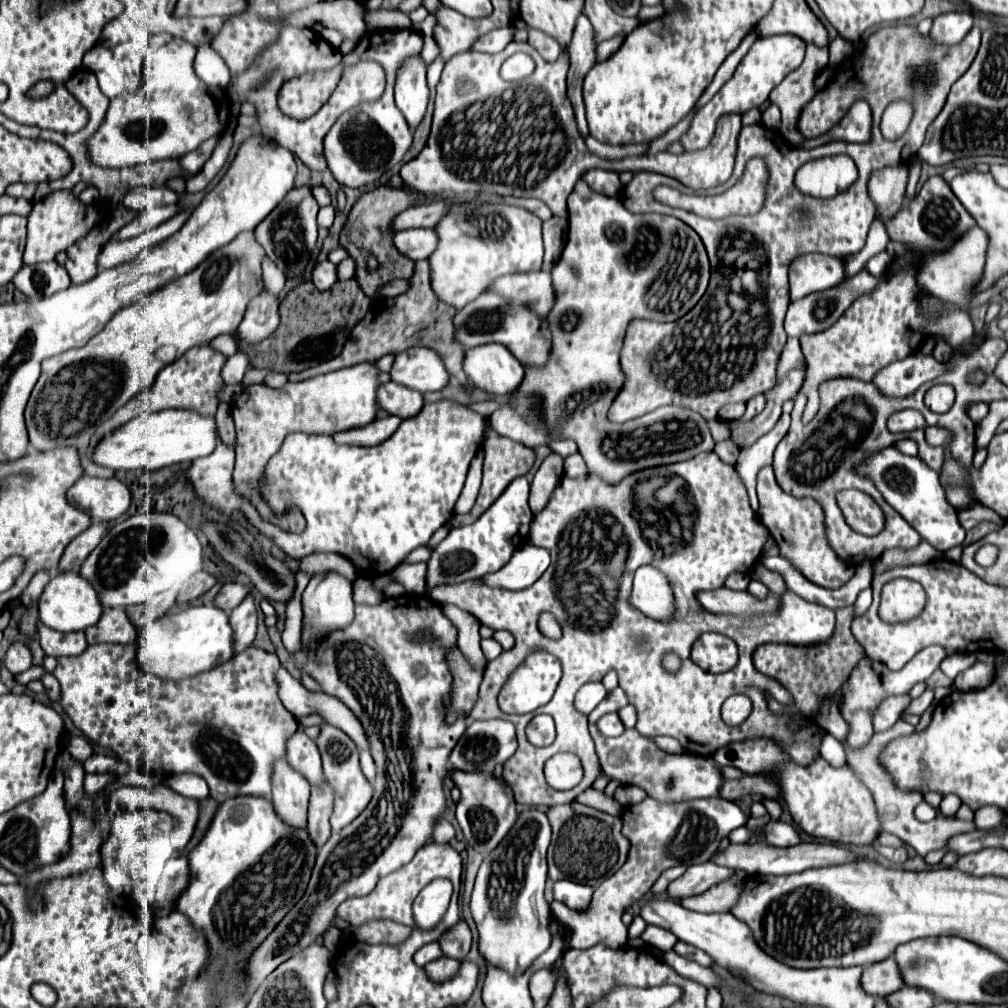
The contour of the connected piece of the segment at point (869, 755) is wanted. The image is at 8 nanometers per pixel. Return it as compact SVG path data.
M896 721L890 729L886 729L882 733L874 733L872 741L868 743L868 747L862 749L860 753L852 753L846 747L846 755L848 755L848 765L858 773L858 777L864 781L864 785L874 795L874 801L876 801L876 807L878 807L878 813L880 813L880 821L882 821L882 829L888 831L888 833L892 833L892 835L896 835L896 837L900 837L910 847L914 847L920 857L926 857L930 851L936 851L936 845L932 845L932 841L936 841L936 825L948 825L948 827L956 827L958 825L958 831L960 833L974 831L976 825L972 821L974 811L970 807L966 809L968 821L960 821L956 817L944 817L944 815L938 815L934 821L931 821L931 824L922 823L922 821L916 819L914 807L918 805L918 801L922 801L922 793L920 791L904 791L904 789L898 789L896 779L888 775L888 769L884 769L884 765L880 761L886 745L890 745L890 741L894 741L898 737L904 737L904 735L912 735L912 733L916 733L916 727L914 725L904 723L904 721Z

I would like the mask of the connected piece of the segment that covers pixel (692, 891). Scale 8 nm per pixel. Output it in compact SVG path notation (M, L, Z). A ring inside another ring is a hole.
M712 861L698 863L698 865L688 867L682 877L672 881L668 885L668 893L674 899L688 897L688 895L698 895L698 893L708 891L712 885L716 885L720 881L728 881L734 873L736 873L734 869L720 867L720 865L712 863Z

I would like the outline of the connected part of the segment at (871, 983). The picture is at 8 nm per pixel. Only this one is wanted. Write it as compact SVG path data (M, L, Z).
M890 957L876 965L868 965L862 975L862 985L864 991L874 997L888 997L904 985L904 979L900 975L896 961Z

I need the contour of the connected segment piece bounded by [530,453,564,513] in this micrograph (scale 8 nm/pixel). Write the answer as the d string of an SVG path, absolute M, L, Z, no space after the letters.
M550 453L542 461L542 465L536 471L534 481L530 485L530 509L532 509L532 513L540 513L546 507L548 497L552 495L554 487L562 479L562 475L564 475L562 457L558 453Z

